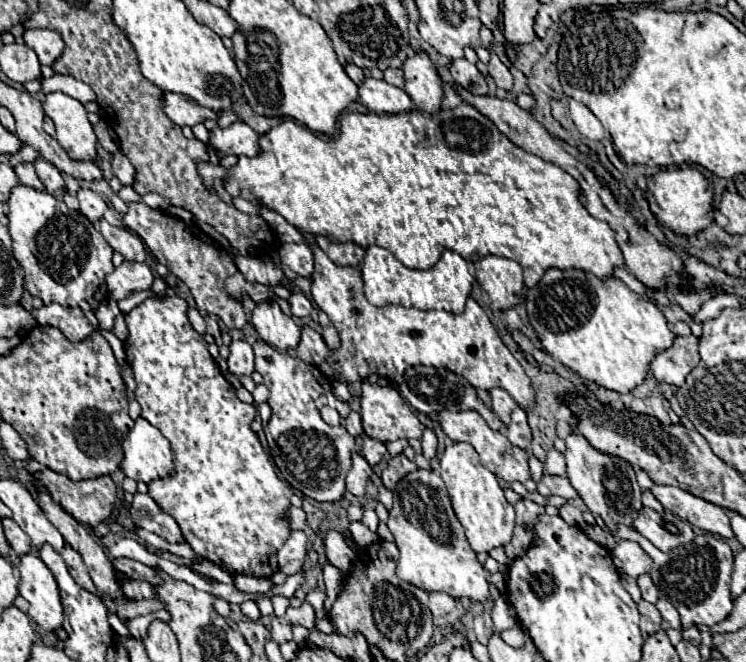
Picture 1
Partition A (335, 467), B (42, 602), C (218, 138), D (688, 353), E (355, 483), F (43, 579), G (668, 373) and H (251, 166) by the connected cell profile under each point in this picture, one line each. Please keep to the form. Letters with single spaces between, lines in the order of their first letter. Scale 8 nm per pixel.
A
B F
C
D G
E
H

